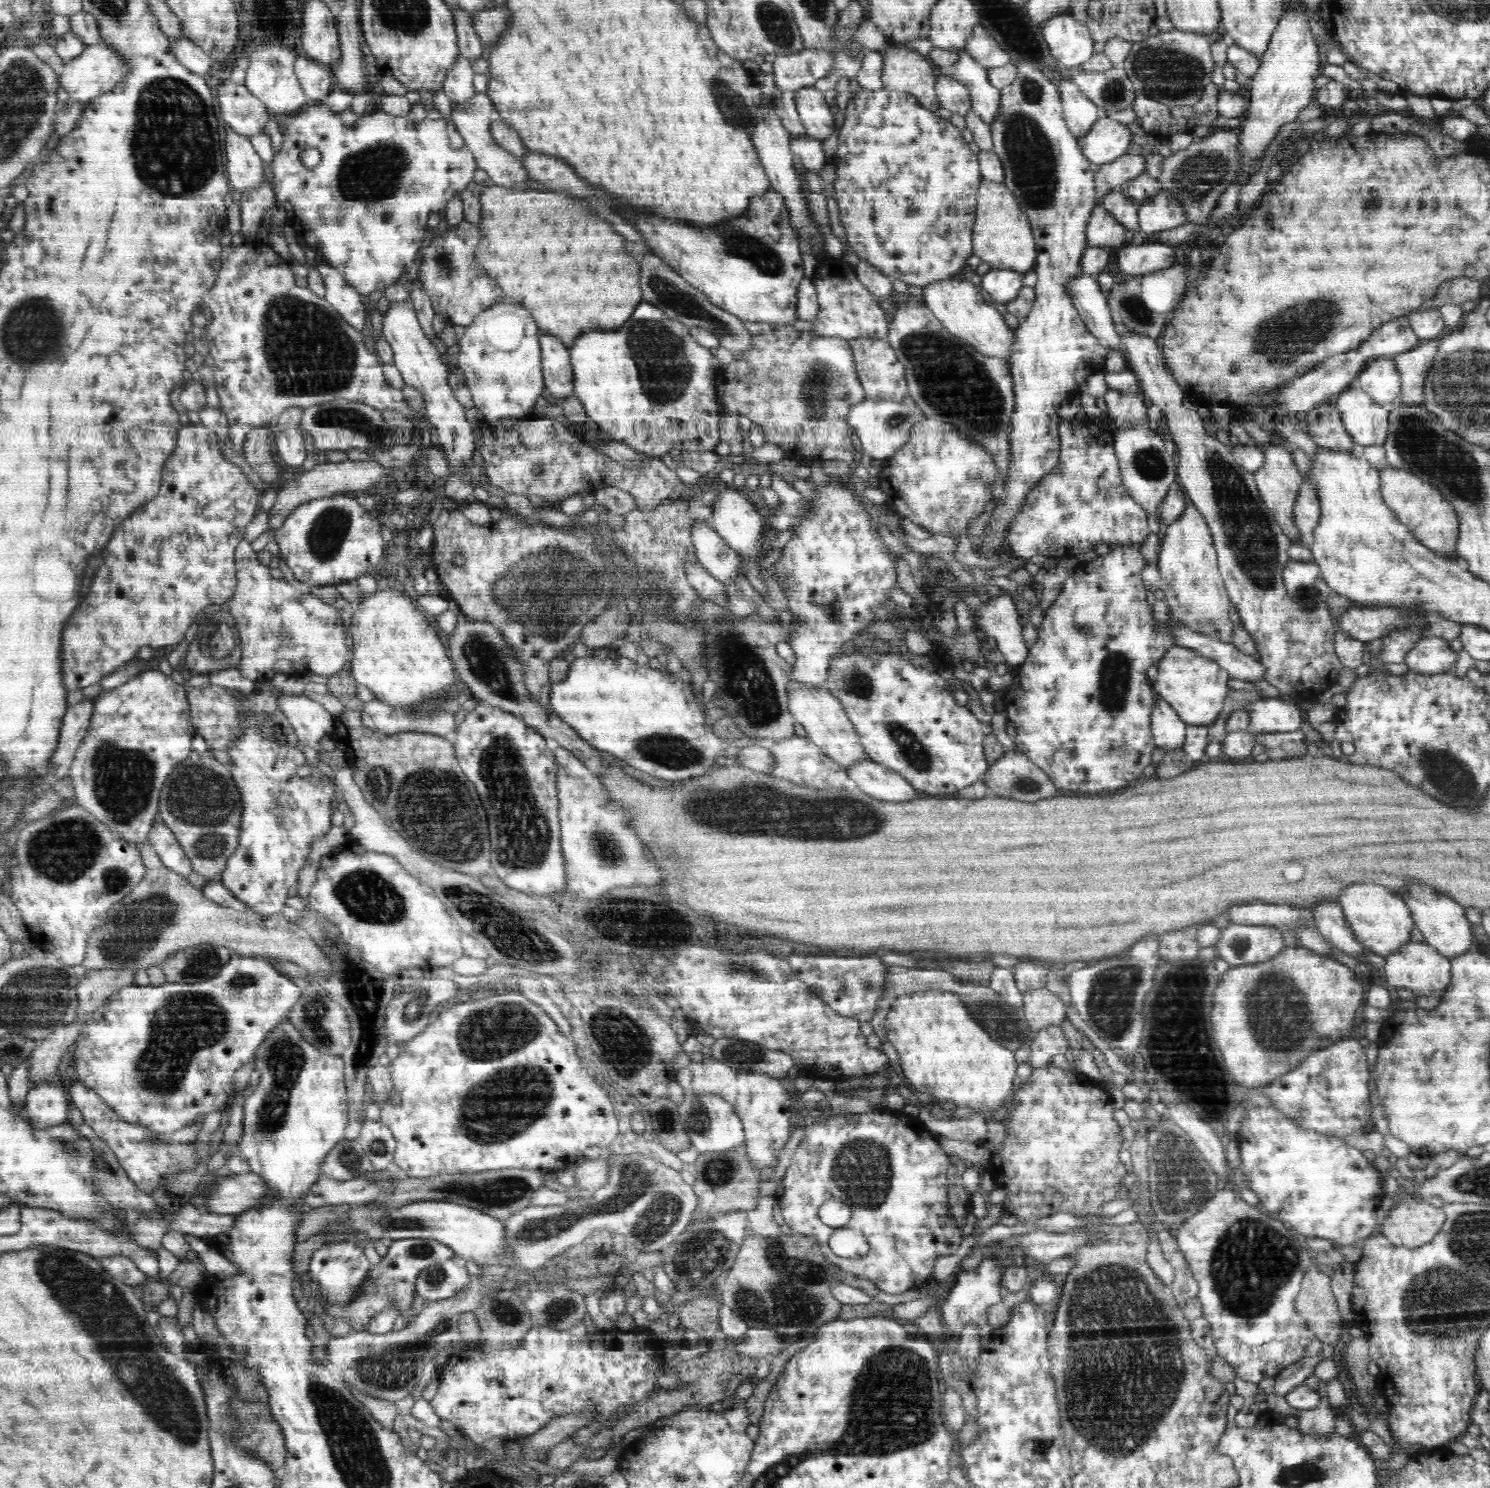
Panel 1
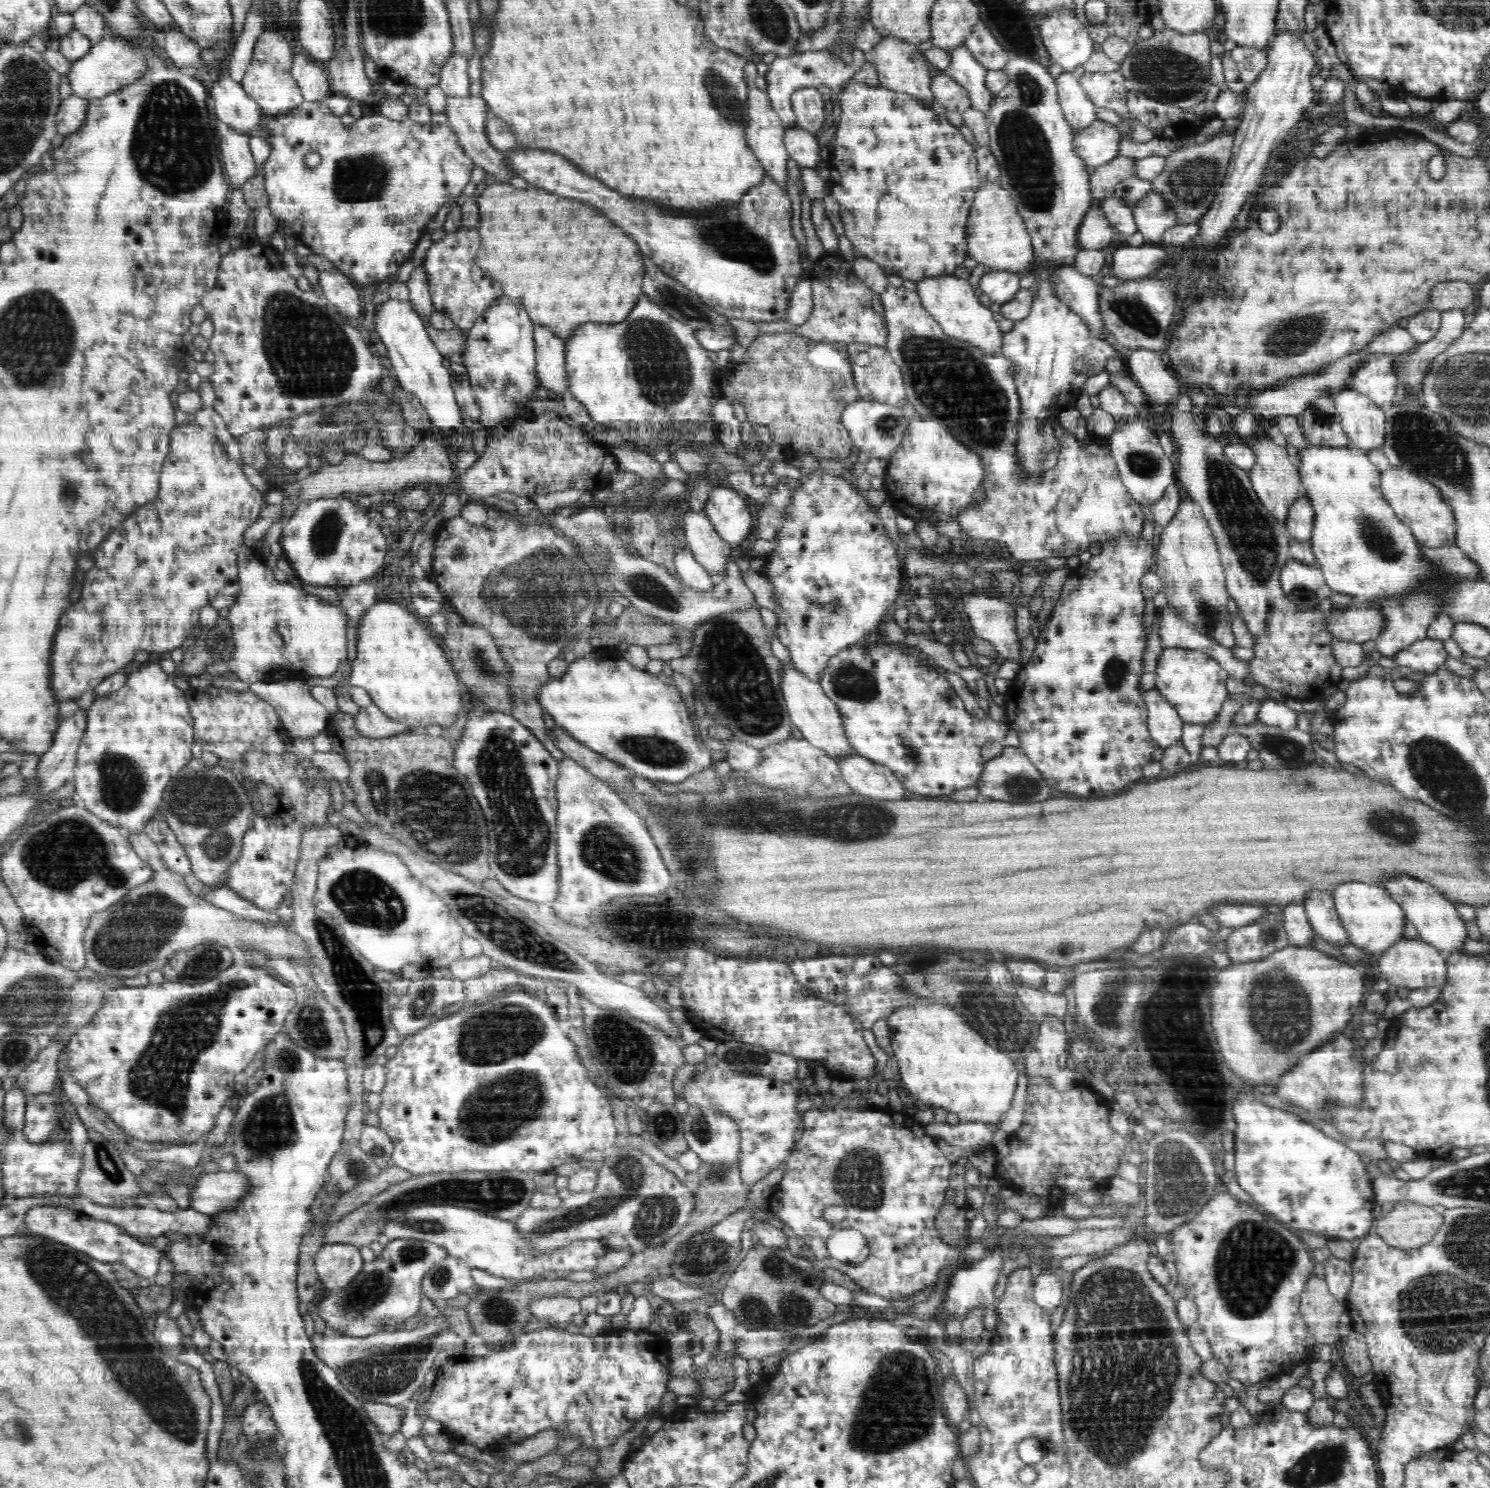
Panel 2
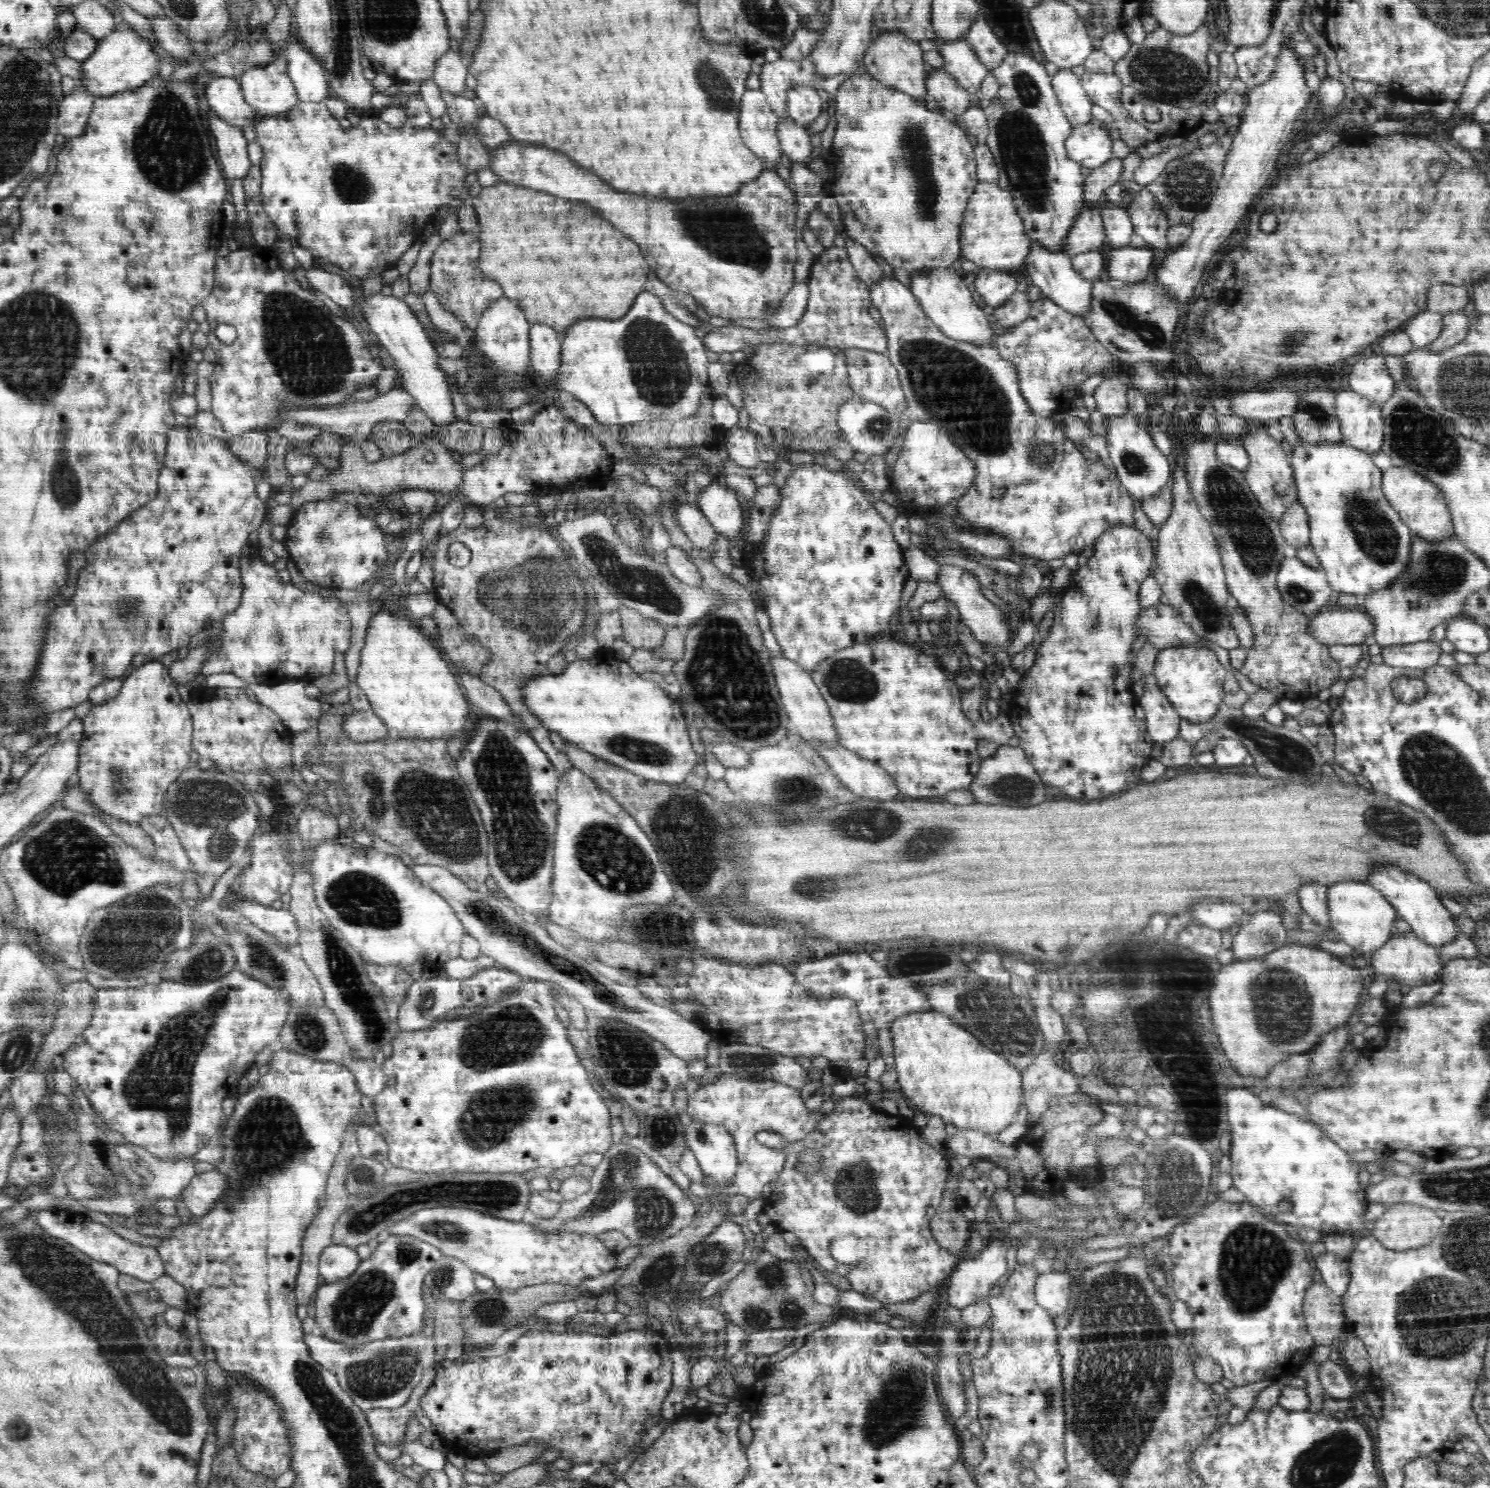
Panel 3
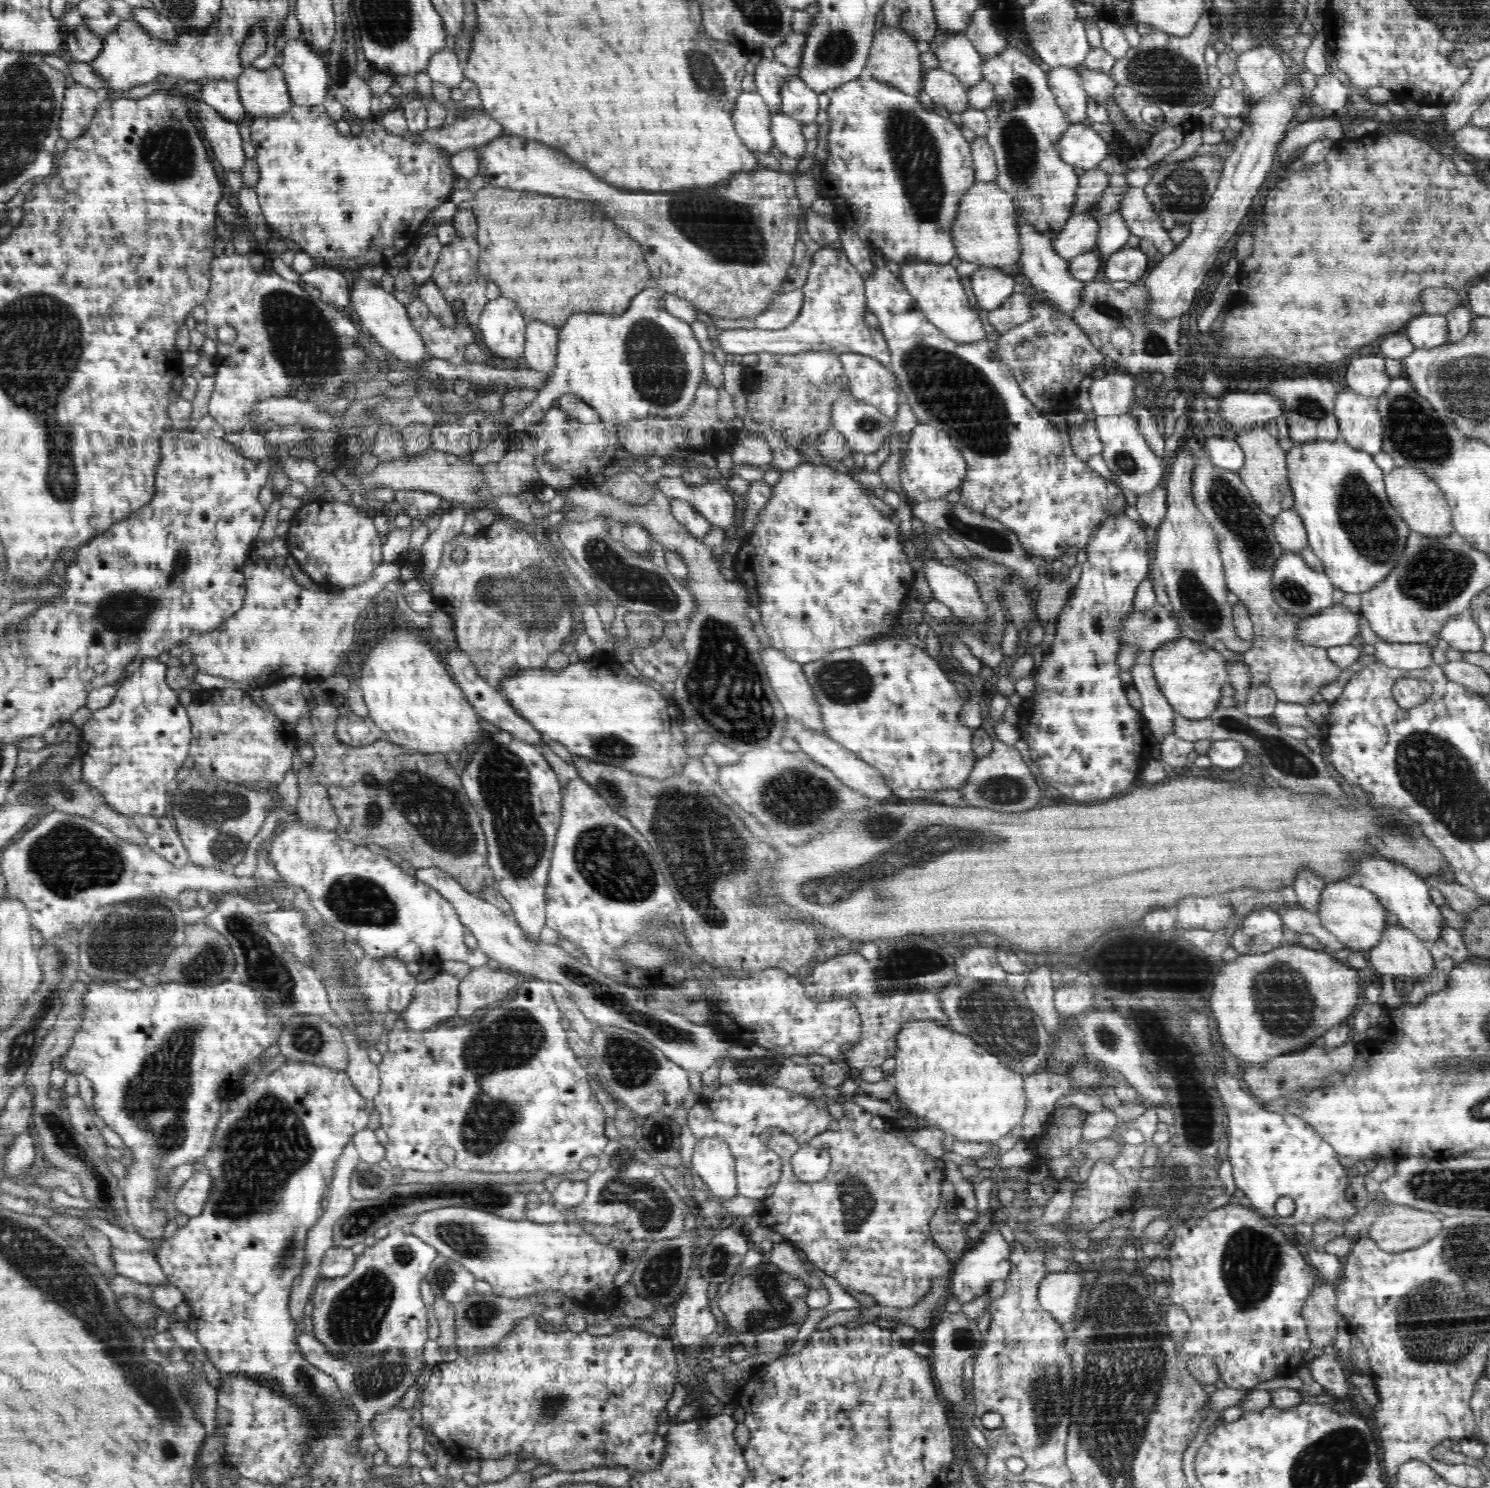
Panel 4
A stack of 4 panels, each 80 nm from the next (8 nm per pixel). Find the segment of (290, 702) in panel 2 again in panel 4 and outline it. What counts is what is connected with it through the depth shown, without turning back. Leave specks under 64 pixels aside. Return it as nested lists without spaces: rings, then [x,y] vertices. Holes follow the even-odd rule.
[[[291,677],[262,691],[264,702],[270,705],[271,712],[288,727],[295,728],[300,717],[311,713],[311,707],[302,694],[302,677]]]

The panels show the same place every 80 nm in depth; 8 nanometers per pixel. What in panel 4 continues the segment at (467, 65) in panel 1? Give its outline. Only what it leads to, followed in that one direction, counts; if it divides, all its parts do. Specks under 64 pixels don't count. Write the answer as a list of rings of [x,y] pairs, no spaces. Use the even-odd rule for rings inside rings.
[[[444,47],[439,50],[430,61],[425,70],[433,81],[442,83],[448,87],[458,88],[464,80],[463,60],[460,59],[453,49]]]

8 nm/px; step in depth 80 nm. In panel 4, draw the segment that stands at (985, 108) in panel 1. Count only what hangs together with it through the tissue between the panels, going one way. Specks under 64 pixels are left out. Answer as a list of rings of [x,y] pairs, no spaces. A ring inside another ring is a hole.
[[[939,28],[928,42],[929,51],[939,60],[938,68],[954,74],[965,88],[983,80],[983,58],[964,32],[946,33]]]

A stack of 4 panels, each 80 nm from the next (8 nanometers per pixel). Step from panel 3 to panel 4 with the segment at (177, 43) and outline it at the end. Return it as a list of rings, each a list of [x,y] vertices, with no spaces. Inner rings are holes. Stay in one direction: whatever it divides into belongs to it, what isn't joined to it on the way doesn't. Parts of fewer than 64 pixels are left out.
[[[133,7],[132,18],[150,36],[167,43],[174,42],[179,35],[177,26],[169,18],[166,18],[166,16],[160,14],[152,7]]]

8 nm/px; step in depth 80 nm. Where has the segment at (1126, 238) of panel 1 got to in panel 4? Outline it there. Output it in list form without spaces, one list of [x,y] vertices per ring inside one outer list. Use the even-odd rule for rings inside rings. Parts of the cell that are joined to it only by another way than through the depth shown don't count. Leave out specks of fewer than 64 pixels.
[[[1093,212],[1072,215],[1051,240],[1053,249],[1066,259],[1095,250],[1099,224]]]

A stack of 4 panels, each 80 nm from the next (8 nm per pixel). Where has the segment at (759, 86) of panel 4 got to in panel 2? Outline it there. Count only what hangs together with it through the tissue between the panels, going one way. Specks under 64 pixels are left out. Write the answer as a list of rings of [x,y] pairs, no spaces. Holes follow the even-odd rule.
[[[824,48],[822,50],[794,53],[790,56],[777,56],[774,61],[768,65],[768,70],[765,74],[767,82],[765,92],[768,95],[773,109],[781,118],[786,128],[798,127],[796,115],[791,105],[791,96],[795,90],[804,87],[818,87],[820,84],[829,86],[832,91],[838,90],[841,84],[844,84],[847,80],[853,80],[854,74],[862,70],[862,66],[866,64],[866,54],[860,49],[854,52],[854,60],[851,62],[851,65],[837,60],[837,58],[838,56],[833,56],[828,48]]]

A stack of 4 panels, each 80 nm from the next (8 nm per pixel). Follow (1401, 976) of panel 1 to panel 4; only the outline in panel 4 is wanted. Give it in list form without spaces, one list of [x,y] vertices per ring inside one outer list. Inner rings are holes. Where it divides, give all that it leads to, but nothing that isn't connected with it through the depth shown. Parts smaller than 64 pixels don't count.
[[[1387,925],[1381,940],[1370,949],[1370,962],[1380,975],[1404,976],[1415,982],[1434,968],[1430,948],[1400,925]]]

